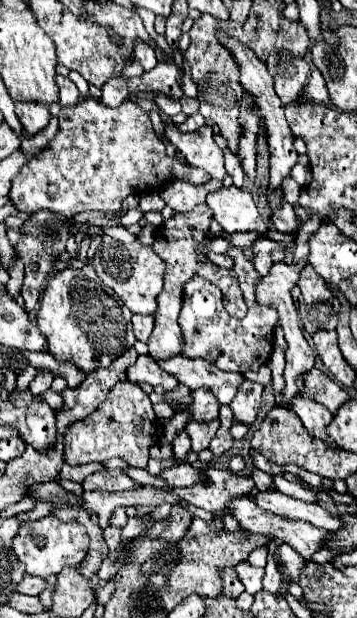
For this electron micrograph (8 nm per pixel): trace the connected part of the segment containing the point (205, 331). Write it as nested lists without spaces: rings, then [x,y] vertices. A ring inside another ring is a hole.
[[[231,246],[227,252],[234,260],[233,270],[237,274],[240,288],[248,306],[245,318],[231,318],[222,303],[221,291],[211,282],[201,278],[199,274],[193,276],[185,284],[183,292],[183,308],[179,316],[179,324],[183,328],[185,346],[183,352],[189,352],[189,358],[203,358],[215,364],[219,370],[233,370],[245,374],[247,370],[259,370],[263,364],[269,362],[273,350],[273,330],[277,324],[277,312],[255,302],[254,284],[259,278],[253,264],[243,256],[243,250]]]

